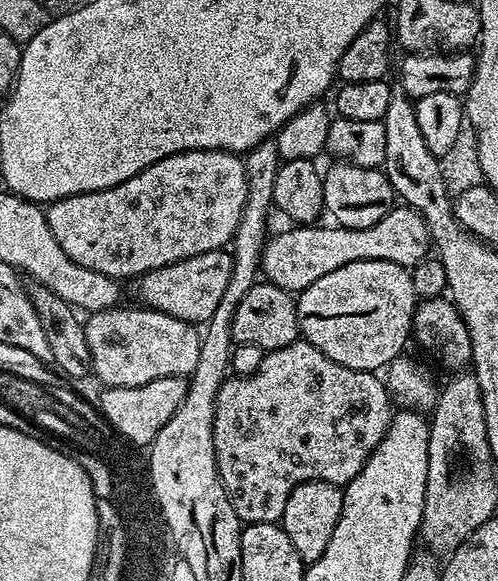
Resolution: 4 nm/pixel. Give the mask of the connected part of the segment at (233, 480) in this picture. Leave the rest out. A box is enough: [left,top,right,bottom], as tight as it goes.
[212,338,394,524]

